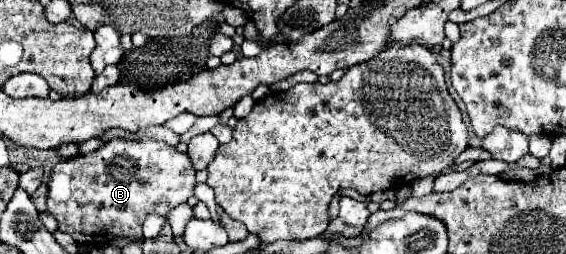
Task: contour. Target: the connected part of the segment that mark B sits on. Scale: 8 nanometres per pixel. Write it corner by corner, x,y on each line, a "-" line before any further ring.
112,139
106,141
100,149
60,161
48,181
48,213
58,221
60,231
64,233
84,233
92,237
142,237
142,223
150,213
166,215
172,207
186,203
194,193
196,171
188,155
178,153
174,147
164,141
144,139
144,141
126,141

